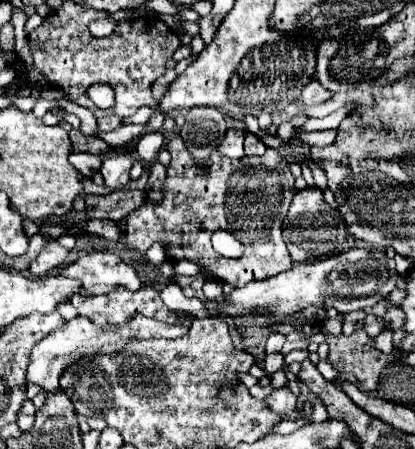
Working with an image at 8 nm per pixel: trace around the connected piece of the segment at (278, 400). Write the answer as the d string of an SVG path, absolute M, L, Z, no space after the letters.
M277 388L277 390L273 390L273 392L267 396L265 404L271 406L271 410L275 410L275 412L287 412L287 416L292 418L292 420L297 416L297 414L293 416L293 408L295 408L295 404L297 404L297 398L295 398L293 392L287 390L287 388Z

